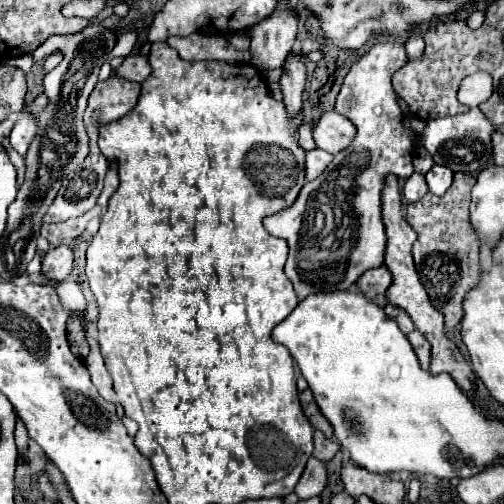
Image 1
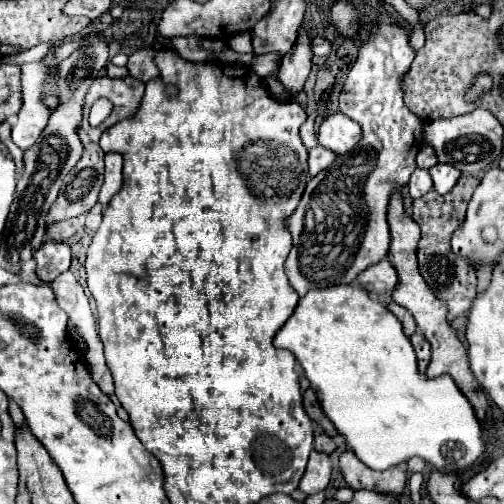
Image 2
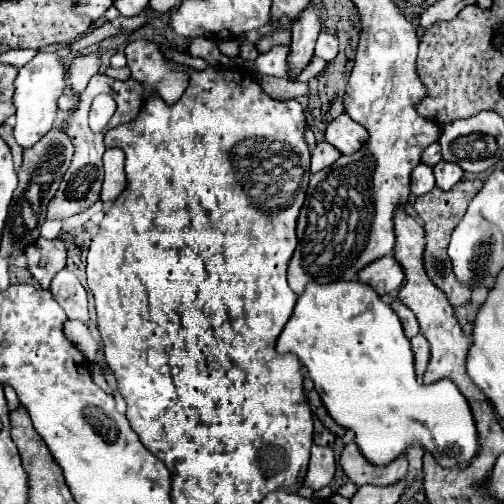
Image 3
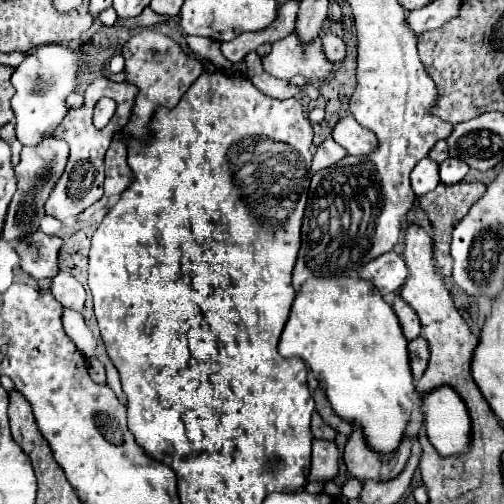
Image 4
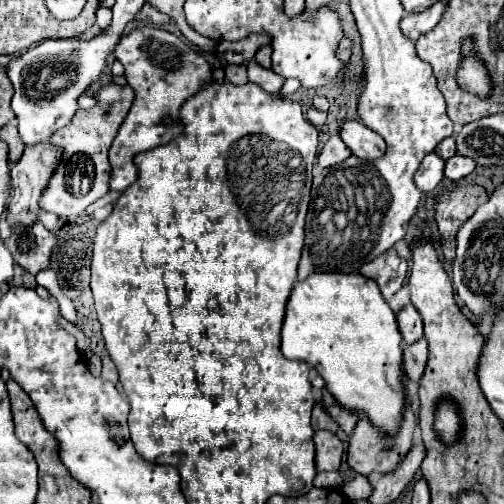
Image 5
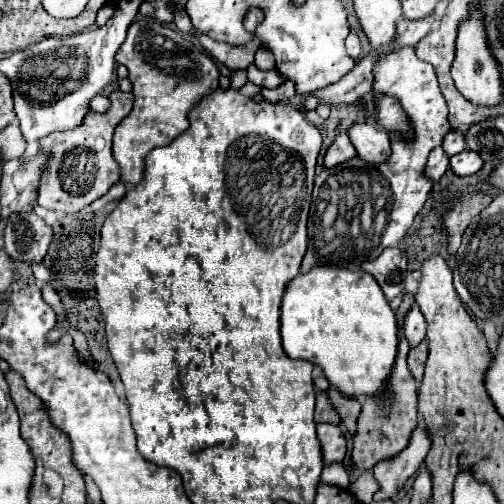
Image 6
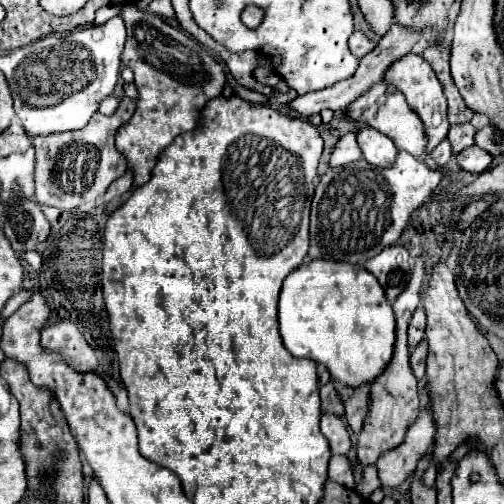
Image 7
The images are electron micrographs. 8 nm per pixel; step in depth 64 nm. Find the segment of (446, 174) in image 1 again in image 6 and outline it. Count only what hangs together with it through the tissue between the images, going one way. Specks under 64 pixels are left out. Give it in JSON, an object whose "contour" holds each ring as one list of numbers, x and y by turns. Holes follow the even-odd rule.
{"contour":[[460,152,456,156,450,158,450,170,456,174,456,176,468,176,468,174,474,174,482,168,482,160,476,152]]}

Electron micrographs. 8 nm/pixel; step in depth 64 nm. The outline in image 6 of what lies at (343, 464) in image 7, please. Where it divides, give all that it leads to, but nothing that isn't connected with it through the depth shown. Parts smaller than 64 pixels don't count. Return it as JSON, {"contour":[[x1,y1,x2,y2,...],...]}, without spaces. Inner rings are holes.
{"contour":[[330,464,322,470,320,482,332,484,332,486,340,486,340,488,348,488,348,474,342,468,342,464]]}

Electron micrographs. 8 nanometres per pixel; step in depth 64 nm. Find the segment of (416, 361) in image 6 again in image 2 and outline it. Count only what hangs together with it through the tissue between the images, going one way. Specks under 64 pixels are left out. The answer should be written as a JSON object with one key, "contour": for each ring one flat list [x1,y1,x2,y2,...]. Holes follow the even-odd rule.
{"contour":[[414,332,414,334,410,336,410,342,412,342,414,352,416,352,416,356,418,356,418,370,420,370,420,372,426,372,428,362,430,362,430,344,428,344,428,340,424,338,422,332]]}

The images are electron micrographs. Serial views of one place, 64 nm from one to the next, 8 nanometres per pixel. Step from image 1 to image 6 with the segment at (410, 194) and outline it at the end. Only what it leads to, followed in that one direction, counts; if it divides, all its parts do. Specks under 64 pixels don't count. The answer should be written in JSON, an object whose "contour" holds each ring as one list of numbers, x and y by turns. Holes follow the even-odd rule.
{"contour":[[438,146,428,156,428,162,426,162,426,168,424,168,424,176,434,184,446,174,446,170,448,170,448,156,444,154,442,146]]}

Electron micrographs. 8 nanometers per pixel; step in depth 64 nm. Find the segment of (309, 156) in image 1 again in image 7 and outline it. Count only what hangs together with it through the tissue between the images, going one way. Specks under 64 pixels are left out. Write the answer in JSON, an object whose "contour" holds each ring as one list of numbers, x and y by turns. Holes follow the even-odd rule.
{"contour":[[350,132,350,134,342,136,336,142,336,146,334,146,332,154,330,154,330,166,342,166,342,164,354,162,358,158,362,158,362,152,360,152,360,148,356,144,356,134]]}

